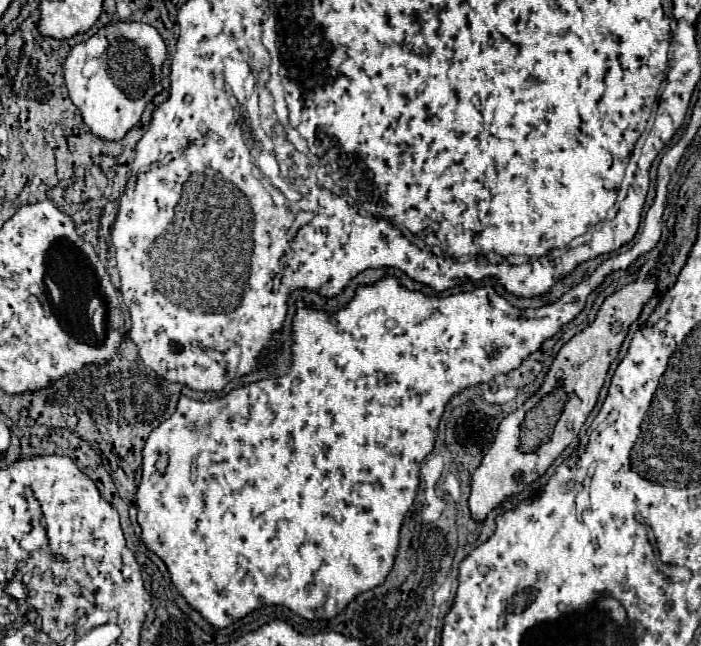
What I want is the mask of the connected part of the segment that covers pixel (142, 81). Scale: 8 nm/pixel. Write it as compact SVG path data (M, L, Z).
M114 22L102 26L92 38L72 48L64 62L64 78L70 92L70 100L78 106L86 126L104 140L120 140L132 126L138 124L144 106L162 90L160 70L166 60L166 46L158 30L142 22Z

